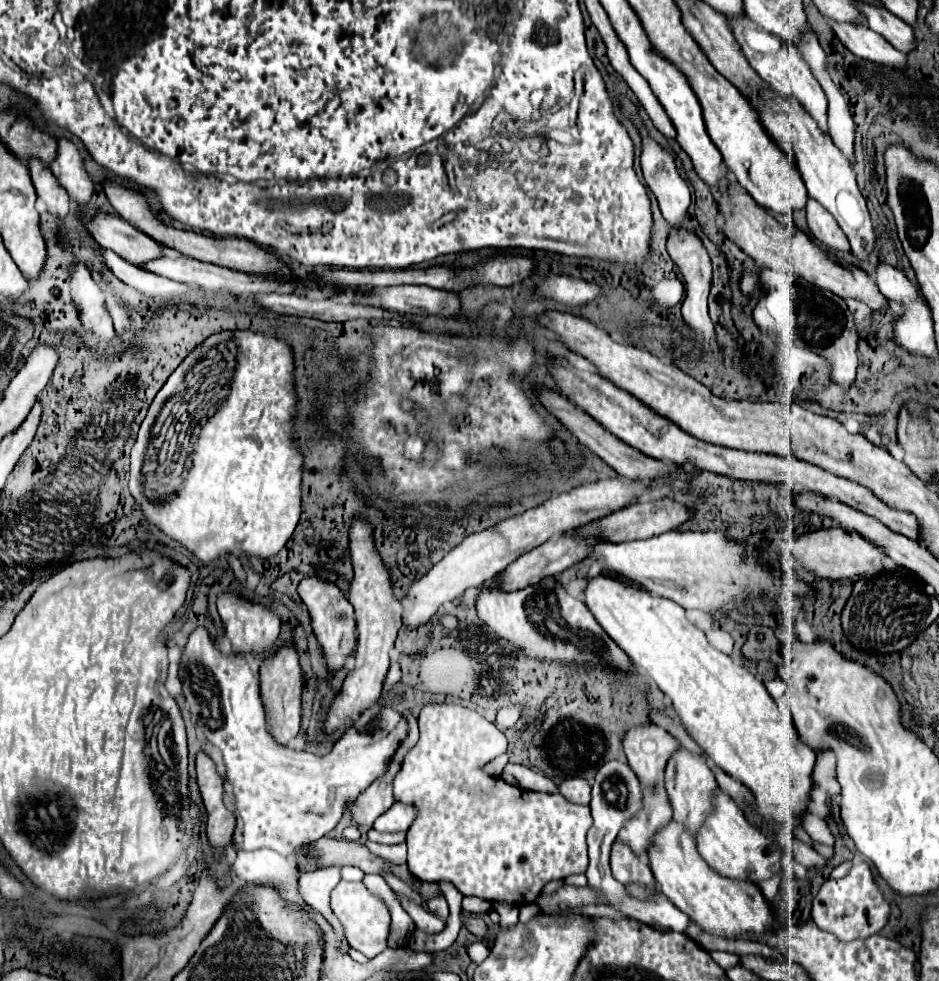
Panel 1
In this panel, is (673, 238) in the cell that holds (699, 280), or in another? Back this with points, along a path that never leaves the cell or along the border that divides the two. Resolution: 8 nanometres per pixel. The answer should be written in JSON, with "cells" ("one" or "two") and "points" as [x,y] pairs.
{"cells":"one","points":[[689,259]]}

